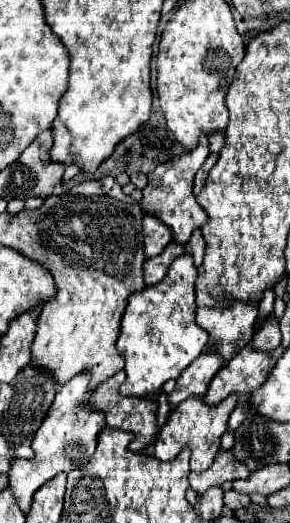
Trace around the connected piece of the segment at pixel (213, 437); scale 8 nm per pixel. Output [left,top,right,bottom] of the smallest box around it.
[153,396,237,472]

